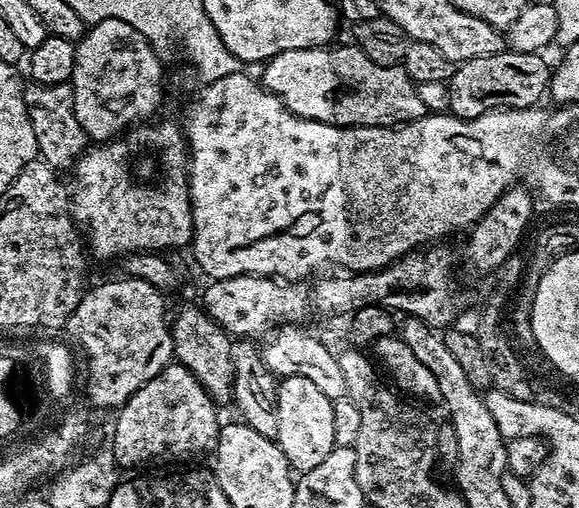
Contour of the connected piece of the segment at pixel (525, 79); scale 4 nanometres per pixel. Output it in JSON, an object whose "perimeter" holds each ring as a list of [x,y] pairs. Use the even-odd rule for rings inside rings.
{"perimeter":[[[504,49],[496,55],[473,57],[456,66],[449,80],[447,103],[450,114],[459,119],[476,119],[490,111],[505,107],[534,107],[548,94],[552,68],[542,54],[521,53]],[[451,87],[451,88],[450,88]]]}

